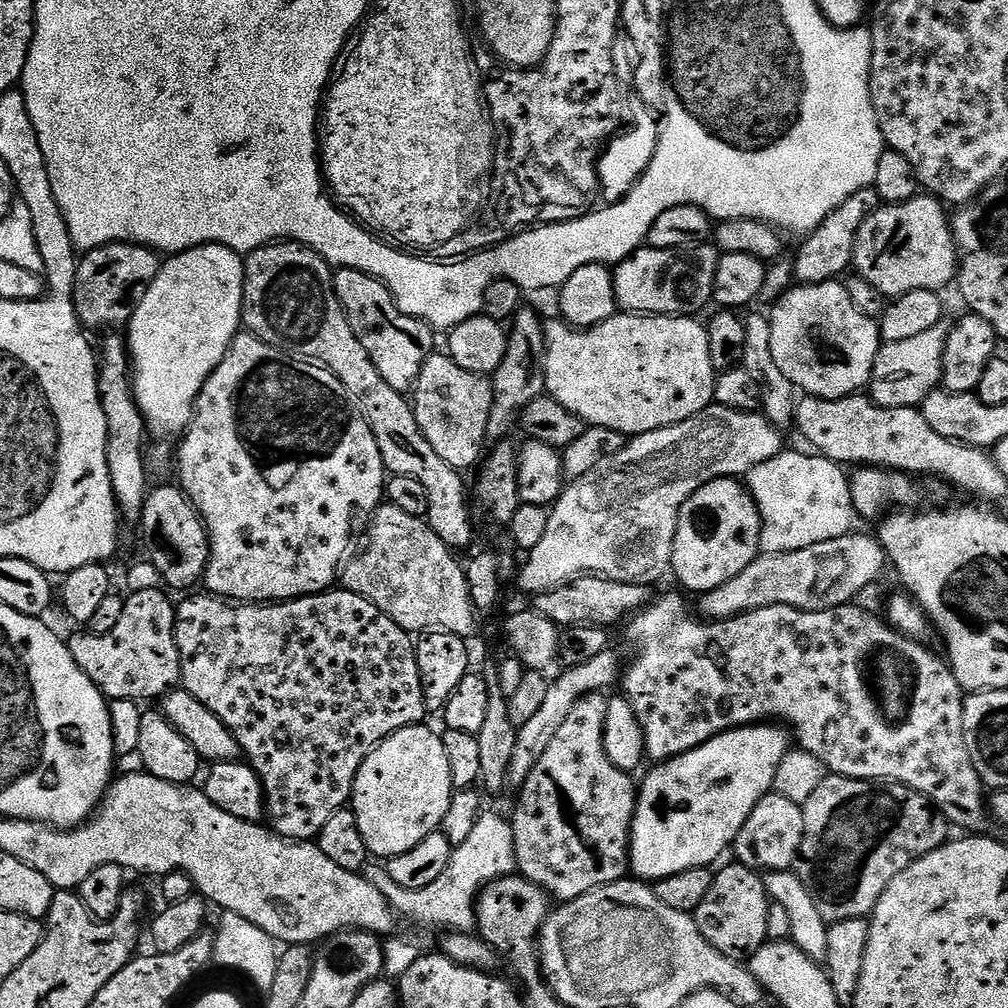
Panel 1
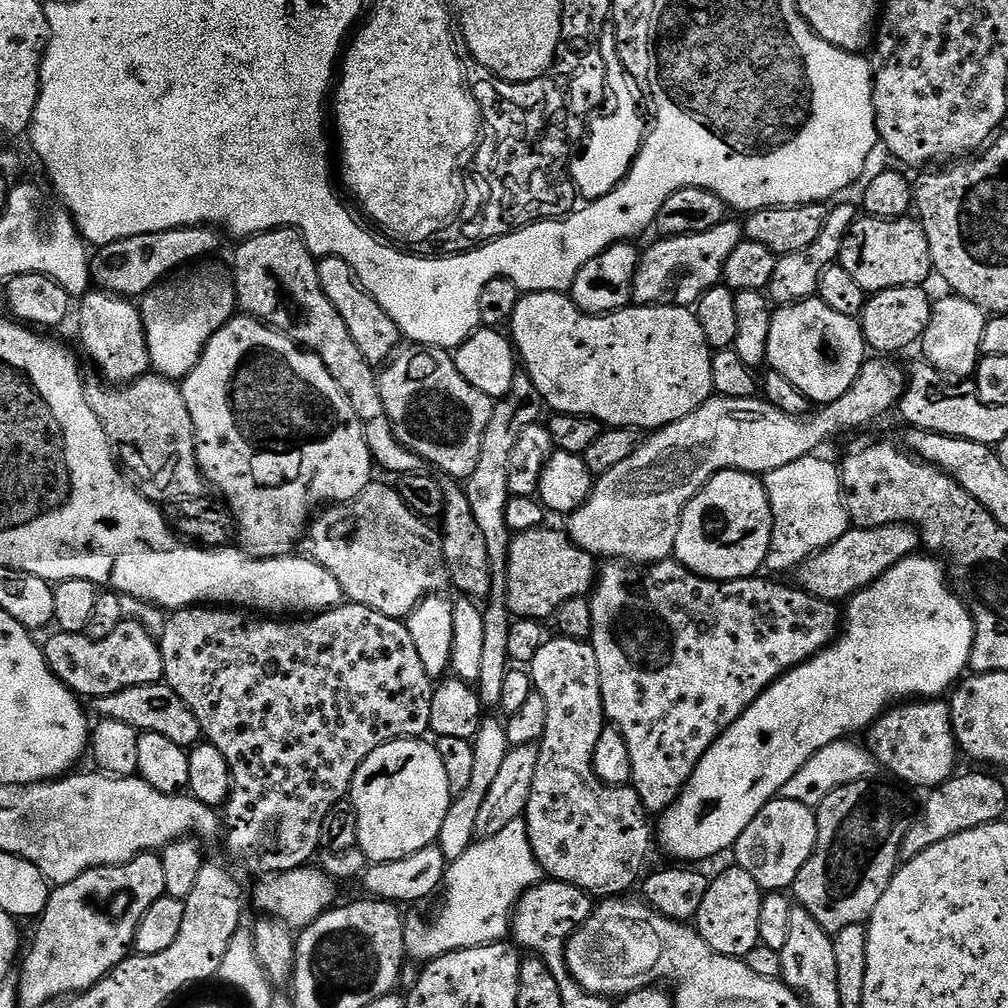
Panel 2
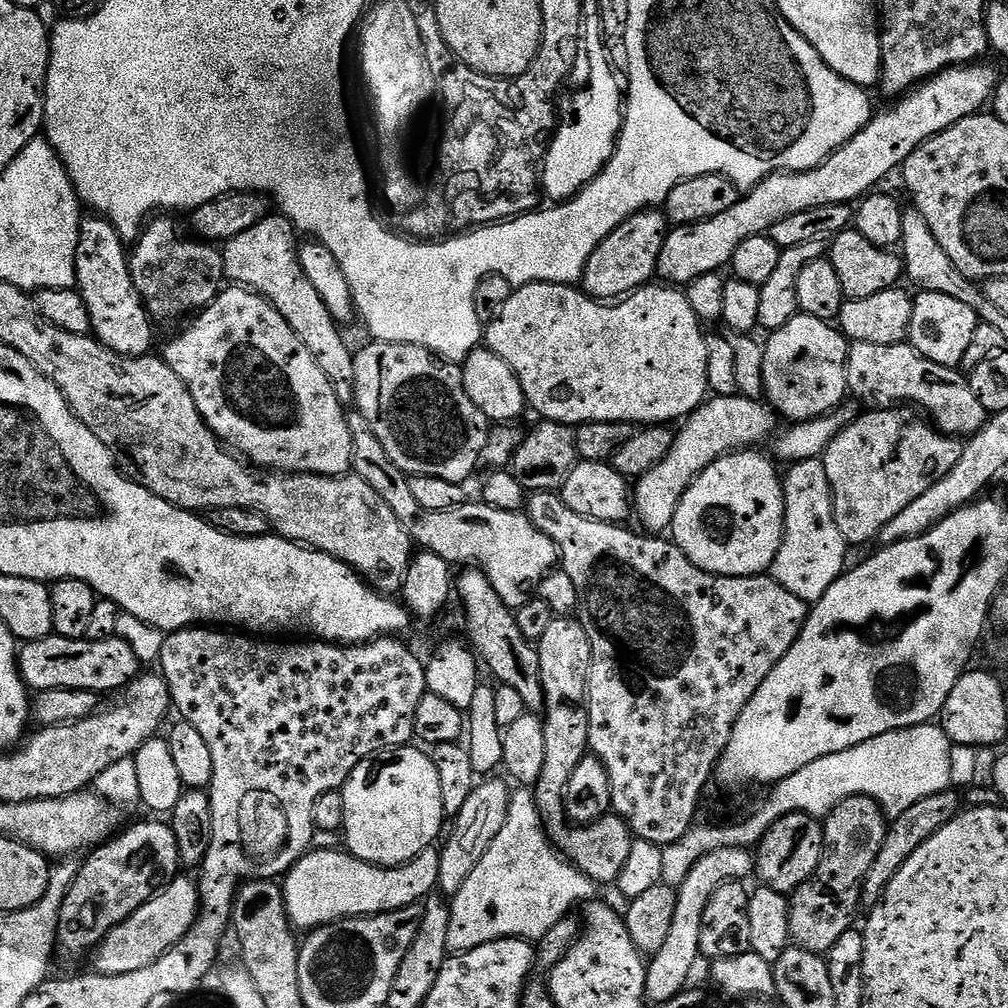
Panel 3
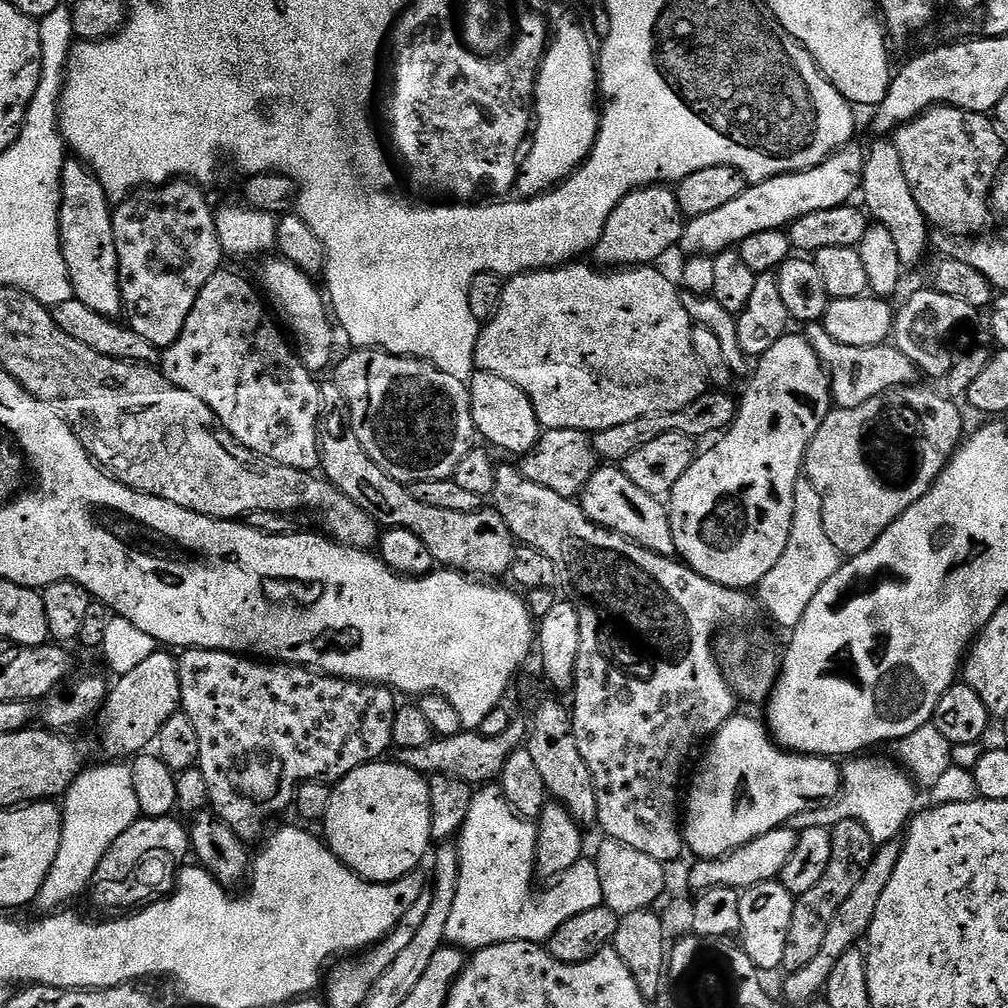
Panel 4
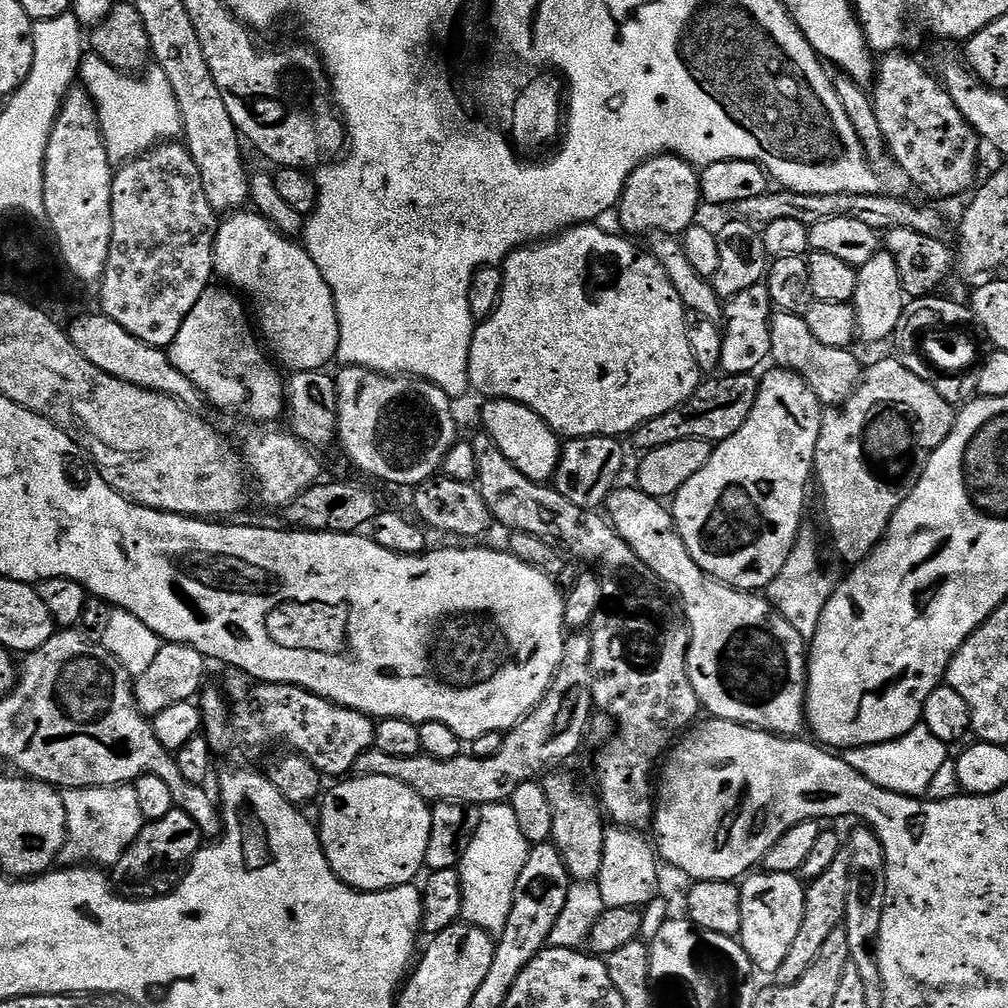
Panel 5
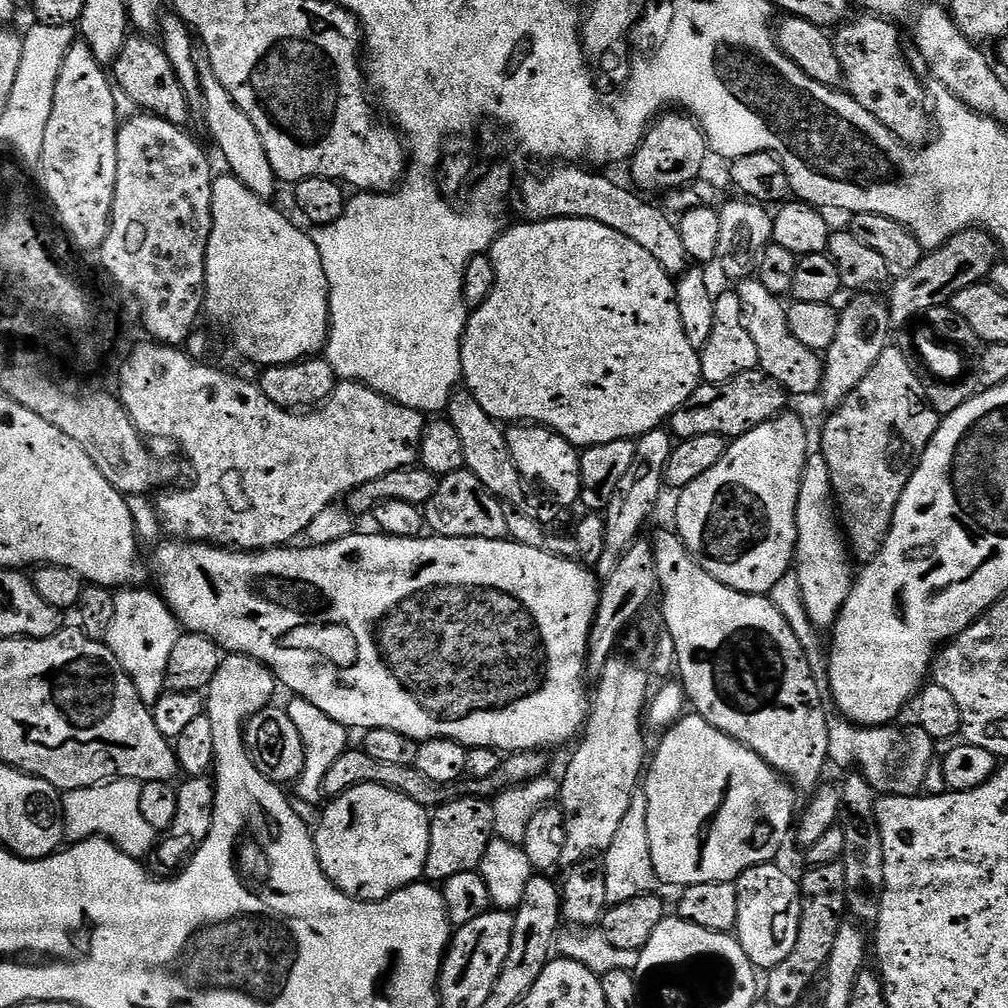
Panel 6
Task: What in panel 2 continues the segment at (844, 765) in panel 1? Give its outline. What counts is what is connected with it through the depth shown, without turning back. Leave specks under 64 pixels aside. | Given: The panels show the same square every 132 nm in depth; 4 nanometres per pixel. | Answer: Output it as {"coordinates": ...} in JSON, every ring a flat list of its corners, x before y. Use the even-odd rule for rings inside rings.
{"coordinates":[[675,558,661,560,658,564,637,566,627,562,608,562,599,569,596,587,590,593,592,606,592,639,590,652,598,658,600,685,602,686,602,706,604,719,616,728,622,738,626,738,626,750,630,750,632,767,631,787,636,789,638,798,650,814,662,814,680,798,682,782,689,780,698,766,698,762,710,750,710,746,726,731,748,707,762,695,779,676,790,668,796,668,812,659,817,652,828,647,836,639,842,628,842,612,833,601,812,596,799,586,787,588,784,584,775,584,772,580,749,578,747,580,708,580,699,576],[924,698,919,702,904,702,893,706,867,729,867,736,866,747,881,769,889,768,898,779,905,780,908,784,917,784,918,787,924,788,923,790,940,787,951,780,957,771,958,745,952,729,952,710,943,699]]}

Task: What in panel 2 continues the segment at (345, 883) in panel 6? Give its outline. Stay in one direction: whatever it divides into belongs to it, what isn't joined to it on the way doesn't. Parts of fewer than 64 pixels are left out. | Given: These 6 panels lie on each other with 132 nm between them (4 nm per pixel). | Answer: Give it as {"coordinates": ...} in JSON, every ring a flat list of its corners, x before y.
{"coordinates":[[424,738,391,740,378,746,358,766,350,799,358,814,358,846,365,861,394,862,439,841,442,822,446,822,454,797,436,745,426,741]]}

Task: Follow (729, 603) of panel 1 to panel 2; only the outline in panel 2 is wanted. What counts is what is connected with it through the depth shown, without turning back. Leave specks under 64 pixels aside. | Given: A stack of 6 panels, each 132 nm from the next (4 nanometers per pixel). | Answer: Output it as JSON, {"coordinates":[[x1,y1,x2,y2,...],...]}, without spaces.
{"coordinates":[[891,524,877,528,852,526,846,534,842,534,842,538,838,538,838,542,801,564,794,573,795,583,812,596,833,602,847,602,920,547,920,534,910,524]]}

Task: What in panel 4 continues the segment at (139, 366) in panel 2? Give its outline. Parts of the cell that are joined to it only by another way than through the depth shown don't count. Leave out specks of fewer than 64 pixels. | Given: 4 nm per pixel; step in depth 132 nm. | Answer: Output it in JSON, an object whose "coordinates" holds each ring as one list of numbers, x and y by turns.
{"coordinates":[[75,158,65,159,60,179,60,245,66,258,70,282,74,286,74,299,82,302,82,306,90,306,94,314,102,314,111,320,117,319,124,310,118,278,118,250,114,246,113,211,113,205,102,190,96,175,88,169,88,165]]}

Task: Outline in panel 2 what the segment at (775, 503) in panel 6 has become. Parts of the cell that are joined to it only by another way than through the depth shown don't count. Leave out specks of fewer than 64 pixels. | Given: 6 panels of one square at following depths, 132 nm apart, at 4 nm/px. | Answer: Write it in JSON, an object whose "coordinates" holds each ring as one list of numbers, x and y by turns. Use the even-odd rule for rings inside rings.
{"coordinates":[[819,298,786,304,773,311,767,363,771,371,782,374,782,378,789,380,813,405,833,404,838,398,842,398,842,394,846,394,850,386,854,386,854,378,858,378,865,359,864,331,860,329,859,319,846,318,846,314,837,314,831,306,826,306,826,302,822,302],[726,470,714,474,710,482,686,506,682,522,678,526,675,559,685,564,691,572,697,572,708,580,747,580,764,568,772,541,772,507,764,489,764,481,751,472]]}

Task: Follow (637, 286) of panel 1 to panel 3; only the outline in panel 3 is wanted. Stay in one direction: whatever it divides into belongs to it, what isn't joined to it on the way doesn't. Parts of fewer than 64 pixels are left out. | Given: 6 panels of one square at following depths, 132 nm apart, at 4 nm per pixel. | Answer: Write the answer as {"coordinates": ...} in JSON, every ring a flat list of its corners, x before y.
{"coordinates":[[988,62,947,68,945,72,940,72,937,76,925,80,923,84,916,85,912,91,905,92,895,102,889,103,892,105,885,112,877,111,861,132,854,134,854,138,845,142,837,152,832,153,827,160,823,160,817,168,811,168,808,172,774,172,747,194,741,195,740,201,730,206,730,210,717,214,715,218,706,218,706,222,673,227,662,246,662,254,658,254,656,276,664,279,661,281,668,286,686,286,694,282,694,278,702,278,702,274,727,269,734,258,734,250,738,250,738,246,746,242,746,238,771,233,773,226,782,222,782,218,790,218,794,214,802,214,802,210,814,210,818,206,851,205,869,195,877,186,883,185,880,183,895,168,897,171,903,166,906,158,910,158,910,154,918,150,918,146,942,134,942,130,954,126,954,122,962,122,962,118,977,115,983,109,980,107,983,104,985,107,991,101,992,95,996,93,998,72,984,63]]}

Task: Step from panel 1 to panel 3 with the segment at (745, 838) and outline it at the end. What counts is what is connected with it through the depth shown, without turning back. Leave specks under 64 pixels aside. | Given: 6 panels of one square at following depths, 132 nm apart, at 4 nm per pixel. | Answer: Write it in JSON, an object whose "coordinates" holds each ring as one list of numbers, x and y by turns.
{"coordinates":[[801,812,794,814,786,814,786,818,778,818,778,822,774,822,774,826,770,826,770,830,766,830,766,834,761,838,758,847,754,852,754,872,758,877,759,883,766,888,772,888,775,892,783,892,791,894,795,892,798,886,802,886,802,882,806,882,818,870,818,862,824,853,824,825,817,817,807,816]]}

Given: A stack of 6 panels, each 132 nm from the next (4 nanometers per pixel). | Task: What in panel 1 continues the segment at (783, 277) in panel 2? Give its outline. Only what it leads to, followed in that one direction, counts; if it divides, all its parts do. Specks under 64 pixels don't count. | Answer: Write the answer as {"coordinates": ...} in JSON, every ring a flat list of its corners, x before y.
{"coordinates":[[875,187,857,190,855,194,850,194,850,198,846,198,846,202,842,202,842,206,834,209,813,232,807,233,801,239,804,241,796,252,796,261,791,261,790,264,795,283,797,285,817,284,843,277,853,267,852,255,858,230,862,230,862,222,866,222,869,214,881,207,881,204,881,198]]}

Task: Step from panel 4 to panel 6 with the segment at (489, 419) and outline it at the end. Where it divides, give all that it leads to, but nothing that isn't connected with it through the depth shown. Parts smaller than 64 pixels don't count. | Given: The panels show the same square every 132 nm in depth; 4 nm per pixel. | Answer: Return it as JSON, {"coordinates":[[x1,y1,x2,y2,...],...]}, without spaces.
{"coordinates":[[520,422,509,427,505,431,504,437,510,446,510,458,514,458,514,466,518,466,521,481,537,484,542,491,548,492,548,496,556,504,568,508,574,505,580,498,580,452,576,445,571,444,566,438,562,438,558,433,552,432,549,428,542,428,539,424,531,422]]}

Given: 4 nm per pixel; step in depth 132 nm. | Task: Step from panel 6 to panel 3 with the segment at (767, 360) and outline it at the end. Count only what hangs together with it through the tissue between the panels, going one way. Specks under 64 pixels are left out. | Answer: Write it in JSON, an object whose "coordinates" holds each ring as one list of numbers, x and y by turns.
{"coordinates":[[874,342,849,343,848,390,853,397,857,396,857,401,873,400,876,406,892,406,897,402,915,406,927,414,941,432,957,438,975,436,990,419,982,402,978,402,978,394,974,394,971,379,963,371,930,362,930,358,918,354,908,342,890,346,874,346]]}

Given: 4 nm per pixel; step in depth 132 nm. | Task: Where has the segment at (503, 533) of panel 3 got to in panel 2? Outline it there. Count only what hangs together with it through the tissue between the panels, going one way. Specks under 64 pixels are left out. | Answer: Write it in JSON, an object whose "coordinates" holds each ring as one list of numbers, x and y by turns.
{"coordinates":[[545,526,513,535,508,555,508,611,513,617,522,620,547,621,563,604,579,596,587,597,596,587,597,557,579,548,563,531,560,532,555,532,551,526]]}

